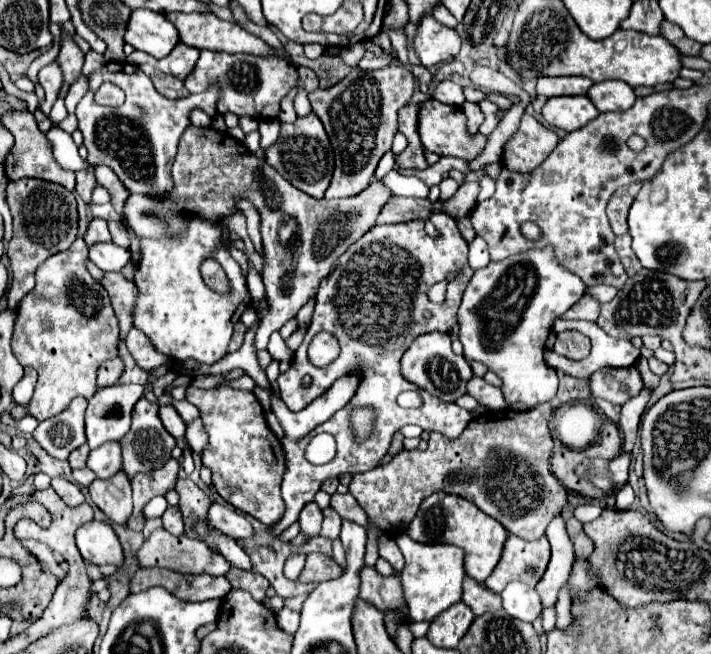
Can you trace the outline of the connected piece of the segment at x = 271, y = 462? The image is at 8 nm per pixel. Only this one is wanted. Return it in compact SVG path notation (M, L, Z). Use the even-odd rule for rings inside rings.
M189 386L185 398L199 408L209 434L209 444L201 452L201 464L211 470L211 482L217 494L237 510L257 518L265 526L273 526L285 512L281 498L285 456L279 438L267 426L265 412L255 394L227 386L213 390Z

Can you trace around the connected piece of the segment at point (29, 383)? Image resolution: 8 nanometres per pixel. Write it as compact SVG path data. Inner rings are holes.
M27 366L23 380L21 380L21 382L15 386L15 390L13 390L13 398L15 398L15 402L17 402L19 406L27 408L27 404L29 404L29 400L31 400L31 396L33 396L35 382L37 382L37 372L35 372L35 368Z

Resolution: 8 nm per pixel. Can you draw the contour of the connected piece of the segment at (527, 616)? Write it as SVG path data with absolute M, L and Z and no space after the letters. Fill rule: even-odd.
M511 582L501 594L503 598L503 608L509 616L523 620L523 622L533 622L535 618L541 616L541 600L535 588L523 584L523 582Z

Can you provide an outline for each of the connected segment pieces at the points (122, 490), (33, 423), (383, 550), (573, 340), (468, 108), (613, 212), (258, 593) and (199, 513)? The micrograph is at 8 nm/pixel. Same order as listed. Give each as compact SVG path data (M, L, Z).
M119 470L115 476L107 480L93 480L89 486L91 500L107 514L109 520L117 524L125 524L131 516L133 504L131 504L131 484L123 470Z
M26 415L21 420L13 421L13 425L11 425L11 420L2 420L1 418L1 422L13 428L19 428L24 433L32 433L39 424L39 421L31 415Z
M385 536L385 538L379 542L379 554L381 554L381 558L385 558L389 564L393 564L393 568L395 568L397 574L403 570L403 554L399 552L399 548L397 548L397 544L395 544L393 538L387 538L387 536Z
M573 330L561 332L561 334L557 334L557 342L555 342L553 350L565 358L583 360L589 354L589 340L587 340L587 336L573 332Z
M465 102L461 108L467 116L467 132L469 132L469 136L475 136L479 132L479 126L483 124L483 112L481 112L479 104L473 104L473 102Z
M629 184L627 188L619 188L607 204L607 216L609 216L611 228L617 236L627 234L627 212L629 212L639 188L641 188L641 184Z
M241 568L229 570L229 572L227 572L227 578L231 580L233 588L243 588L243 590L247 590L255 600L263 602L265 592L267 592L269 588L267 578L252 571L241 570Z
M177 480L175 490L181 496L179 508L181 508L181 514L185 518L185 534L197 538L197 534L191 530L191 524L193 524L193 520L207 516L207 508L211 506L211 500L191 480Z

